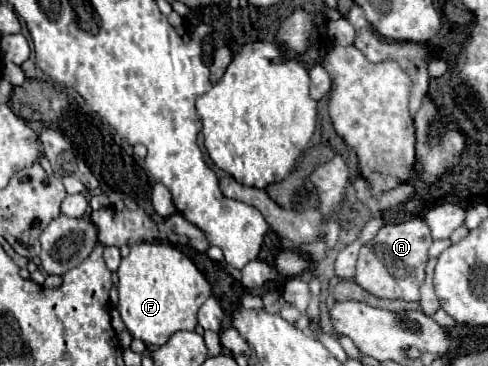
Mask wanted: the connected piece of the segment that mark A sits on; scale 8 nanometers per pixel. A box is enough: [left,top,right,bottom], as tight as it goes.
[354,216,432,302]

